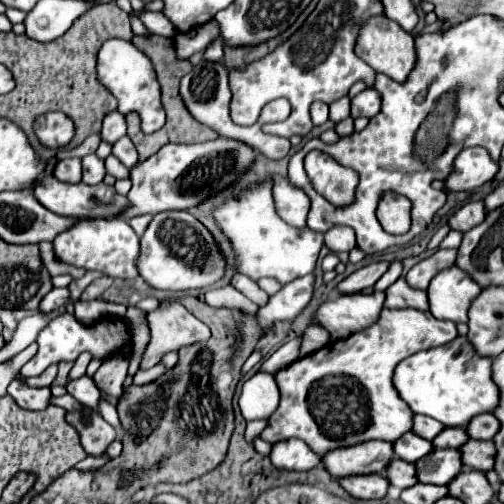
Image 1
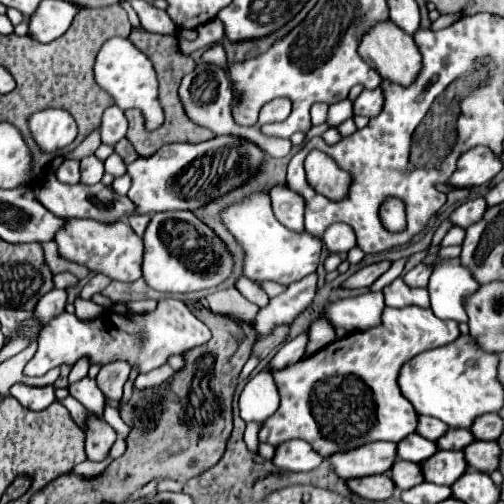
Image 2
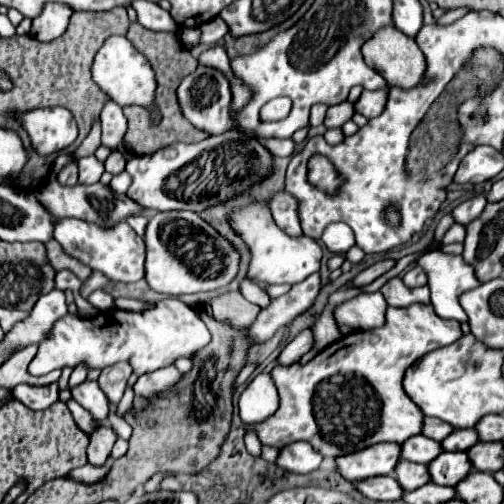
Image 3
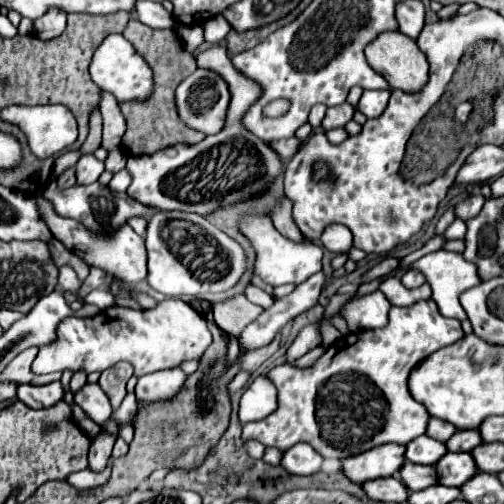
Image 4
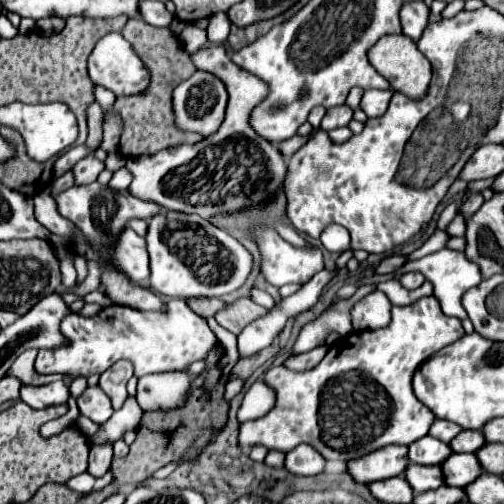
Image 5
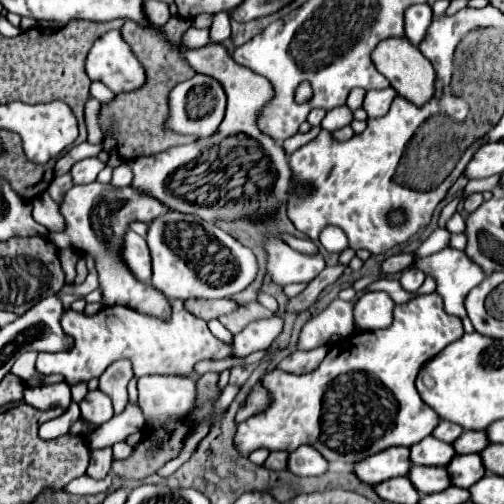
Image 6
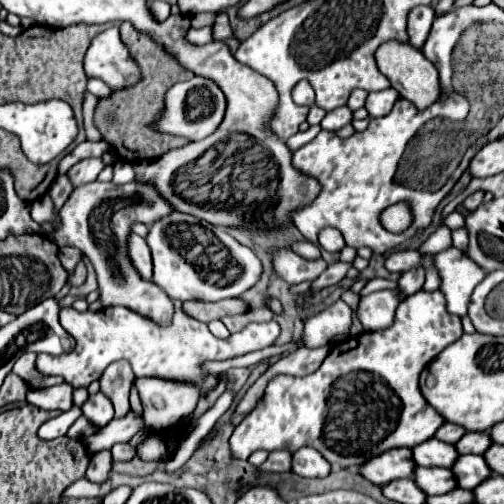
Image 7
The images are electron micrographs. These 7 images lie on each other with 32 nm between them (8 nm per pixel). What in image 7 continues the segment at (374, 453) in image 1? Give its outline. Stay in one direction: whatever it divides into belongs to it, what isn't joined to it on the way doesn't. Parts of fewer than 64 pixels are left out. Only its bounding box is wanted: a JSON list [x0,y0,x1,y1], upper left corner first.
[362,448,416,484]

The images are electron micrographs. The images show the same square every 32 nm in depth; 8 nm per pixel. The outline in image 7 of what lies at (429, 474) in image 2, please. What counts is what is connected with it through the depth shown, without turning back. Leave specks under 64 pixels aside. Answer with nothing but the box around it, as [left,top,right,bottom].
[452,456,492,490]

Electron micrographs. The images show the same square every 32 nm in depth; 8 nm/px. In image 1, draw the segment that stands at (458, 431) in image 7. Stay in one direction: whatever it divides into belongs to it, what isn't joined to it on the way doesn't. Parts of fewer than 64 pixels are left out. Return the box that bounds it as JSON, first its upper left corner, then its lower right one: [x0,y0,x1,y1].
[414,414,444,440]

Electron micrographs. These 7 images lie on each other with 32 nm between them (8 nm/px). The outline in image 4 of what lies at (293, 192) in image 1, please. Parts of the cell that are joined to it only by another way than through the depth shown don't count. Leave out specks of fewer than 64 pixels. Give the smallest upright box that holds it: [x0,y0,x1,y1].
[274,198,304,244]

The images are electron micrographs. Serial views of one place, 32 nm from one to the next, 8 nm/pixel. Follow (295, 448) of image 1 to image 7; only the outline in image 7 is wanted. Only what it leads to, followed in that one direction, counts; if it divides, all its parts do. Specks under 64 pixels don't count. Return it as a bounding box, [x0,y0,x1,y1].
[292,448,332,478]

